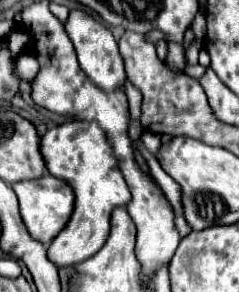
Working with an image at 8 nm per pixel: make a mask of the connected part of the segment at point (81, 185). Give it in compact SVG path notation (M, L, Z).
M68 121L50 129L42 137L42 155L46 159L48 173L68 181L76 193L74 213L64 233L60 233L48 249L52 263L72 267L92 257L104 245L110 233L110 213L116 207L126 207L132 195L118 167L118 159L114 157L114 151L106 139L106 133L96 125L96 121Z

